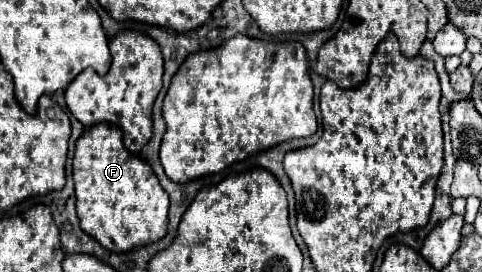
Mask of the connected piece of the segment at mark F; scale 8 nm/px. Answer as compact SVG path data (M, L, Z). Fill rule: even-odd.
M95 124L83 132L75 146L73 180L79 224L109 252L129 252L167 234L169 196L151 166L125 150L119 126Z

